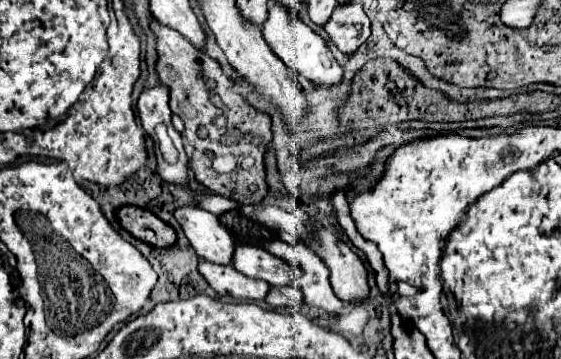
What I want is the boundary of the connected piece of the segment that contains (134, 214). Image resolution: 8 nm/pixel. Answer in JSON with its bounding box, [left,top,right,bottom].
[116,207,176,247]

